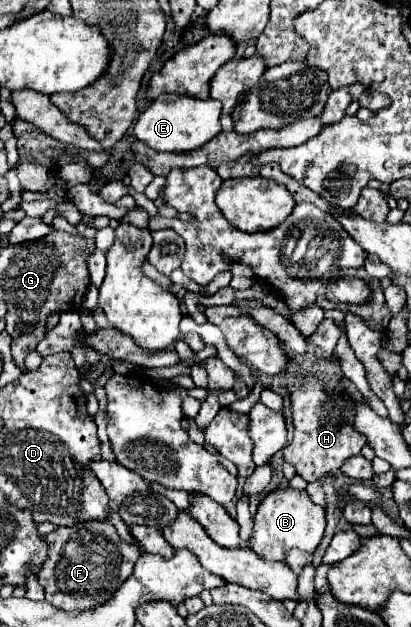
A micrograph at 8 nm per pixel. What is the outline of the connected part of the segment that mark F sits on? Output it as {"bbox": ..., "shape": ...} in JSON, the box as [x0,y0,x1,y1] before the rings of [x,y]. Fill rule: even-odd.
{"bbox":[39,521,139,611],"shape":[[[109,521],[57,527],[45,537],[45,543],[49,553],[39,569],[39,583],[45,589],[45,601],[65,611],[87,611],[109,601],[131,577],[139,559],[139,551],[125,543]]]}

